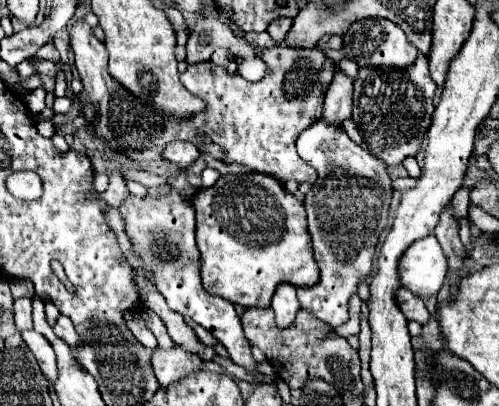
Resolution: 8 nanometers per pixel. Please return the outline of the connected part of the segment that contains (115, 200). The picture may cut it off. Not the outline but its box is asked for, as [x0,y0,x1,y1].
[102,170,130,208]

